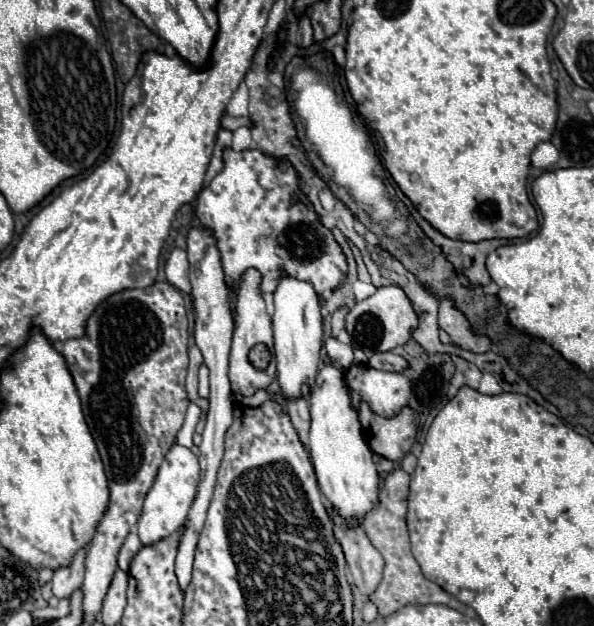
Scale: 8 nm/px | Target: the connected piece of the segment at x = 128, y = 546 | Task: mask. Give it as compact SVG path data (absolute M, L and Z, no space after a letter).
M129 532L127 534L127 538L125 538L125 542L123 542L123 546L121 546L121 550L119 550L119 568L121 570L129 570L129 562L131 562L131 558L141 550L141 540L137 538L137 534L135 532Z

